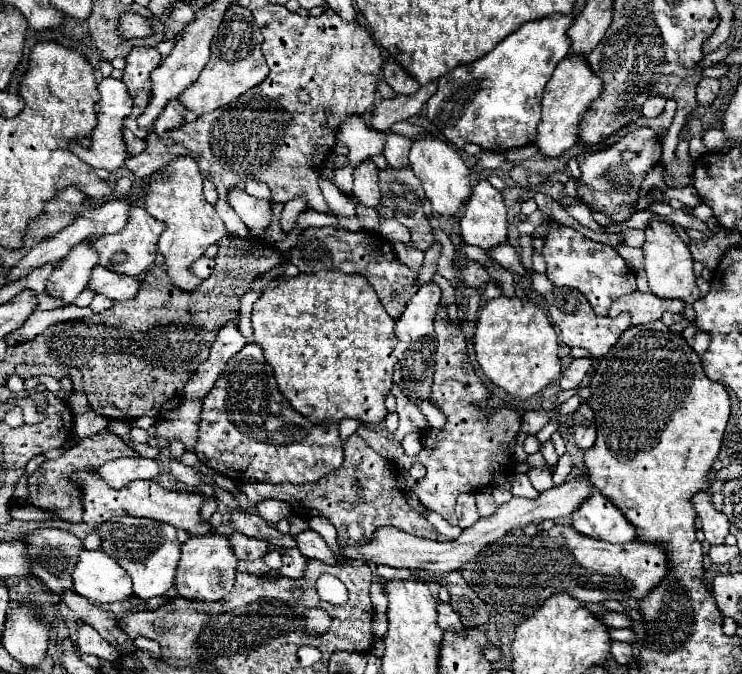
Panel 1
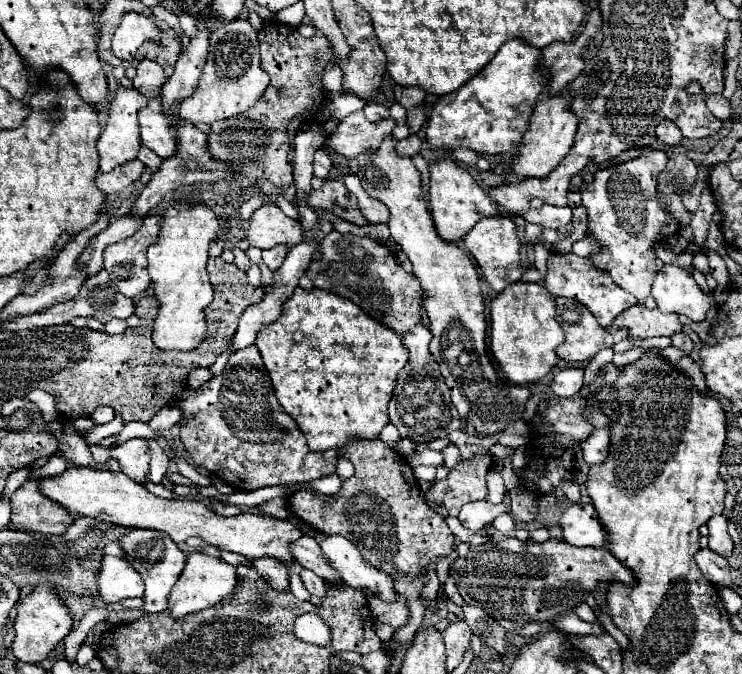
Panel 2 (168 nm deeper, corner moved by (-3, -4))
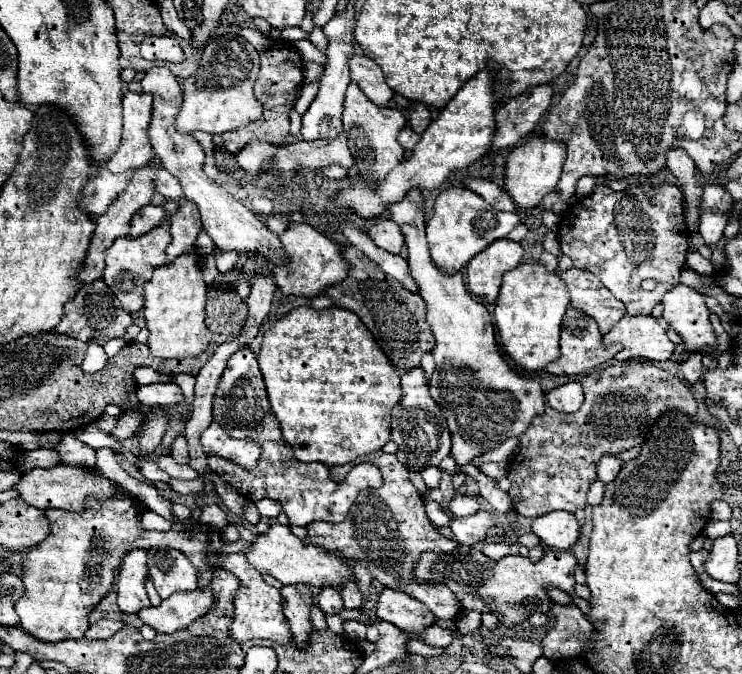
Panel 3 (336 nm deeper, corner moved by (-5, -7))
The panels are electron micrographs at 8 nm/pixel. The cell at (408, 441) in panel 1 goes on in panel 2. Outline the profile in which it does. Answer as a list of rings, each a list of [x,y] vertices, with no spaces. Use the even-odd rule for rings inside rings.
[[[425,449],[425,451],[415,451],[413,457],[407,459],[407,461],[409,461],[411,467],[419,467],[419,465],[433,465],[433,467],[437,467],[437,465],[443,465],[443,455],[439,451]]]

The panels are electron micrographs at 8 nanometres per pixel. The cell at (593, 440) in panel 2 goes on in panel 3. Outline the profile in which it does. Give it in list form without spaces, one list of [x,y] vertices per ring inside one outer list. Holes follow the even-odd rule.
[[[603,456],[603,460],[599,462],[599,468],[597,468],[599,480],[605,482],[605,484],[613,482],[621,468],[623,468],[623,460],[621,458],[617,458],[617,456]]]

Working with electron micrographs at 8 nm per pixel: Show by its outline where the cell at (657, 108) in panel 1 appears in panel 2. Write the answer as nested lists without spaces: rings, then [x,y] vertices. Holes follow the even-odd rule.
[[[663,119],[663,121],[657,125],[655,133],[657,133],[657,137],[659,137],[665,145],[671,145],[671,147],[679,145],[679,141],[683,139],[681,131],[677,129],[677,125],[675,125],[673,121],[669,121],[669,119]]]

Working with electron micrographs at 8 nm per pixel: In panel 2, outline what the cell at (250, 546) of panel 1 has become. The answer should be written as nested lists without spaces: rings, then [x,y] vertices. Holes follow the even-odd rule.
[[[259,557],[259,559],[253,559],[253,567],[273,587],[277,587],[277,589],[289,589],[287,567],[281,561],[277,561],[275,557]]]

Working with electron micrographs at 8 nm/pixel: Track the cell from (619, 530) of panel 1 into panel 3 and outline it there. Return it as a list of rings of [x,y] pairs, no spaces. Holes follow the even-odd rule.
[[[549,512],[531,522],[531,532],[549,548],[569,550],[579,540],[579,524],[569,512]]]

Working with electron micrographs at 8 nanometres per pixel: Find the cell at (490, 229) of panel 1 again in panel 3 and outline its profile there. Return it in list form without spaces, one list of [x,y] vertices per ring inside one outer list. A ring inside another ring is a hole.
[[[495,240],[467,266],[467,288],[473,296],[483,298],[493,304],[499,296],[501,278],[507,270],[513,270],[521,264],[523,248],[511,240]]]

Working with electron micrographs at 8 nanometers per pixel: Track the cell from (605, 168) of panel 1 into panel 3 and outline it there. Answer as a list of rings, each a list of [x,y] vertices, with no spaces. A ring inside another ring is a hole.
[[[599,182],[591,196],[575,202],[561,214],[557,234],[561,252],[573,260],[573,266],[599,276],[603,286],[607,286],[613,296],[625,304],[629,316],[651,314],[653,306],[663,300],[663,294],[679,284],[679,274],[685,268],[685,258],[689,252],[689,234],[683,216],[683,194],[677,186],[671,184],[631,186],[629,192],[615,192]],[[645,280],[655,280],[657,286],[653,290],[643,290],[641,284]]]

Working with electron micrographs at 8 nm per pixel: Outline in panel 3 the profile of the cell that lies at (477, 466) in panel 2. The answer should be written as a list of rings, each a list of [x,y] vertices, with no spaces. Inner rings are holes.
[[[455,492],[455,498],[451,500],[449,508],[451,508],[451,512],[455,516],[471,516],[471,514],[475,514],[479,510],[479,498]]]

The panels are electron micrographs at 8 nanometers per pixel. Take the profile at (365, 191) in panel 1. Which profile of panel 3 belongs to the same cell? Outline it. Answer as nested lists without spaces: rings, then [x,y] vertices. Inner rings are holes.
[[[379,218],[369,228],[369,236],[379,248],[383,248],[383,250],[387,250],[391,254],[401,254],[403,252],[403,240],[405,238],[401,234],[401,228],[393,220],[381,220]]]

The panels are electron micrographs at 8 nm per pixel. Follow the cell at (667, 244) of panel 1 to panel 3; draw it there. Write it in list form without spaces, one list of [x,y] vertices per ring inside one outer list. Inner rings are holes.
[[[677,284],[665,294],[663,308],[665,322],[681,336],[681,344],[685,346],[685,350],[673,358],[673,362],[681,364],[691,354],[705,354],[705,346],[717,348],[717,336],[709,320],[709,310],[699,292]]]

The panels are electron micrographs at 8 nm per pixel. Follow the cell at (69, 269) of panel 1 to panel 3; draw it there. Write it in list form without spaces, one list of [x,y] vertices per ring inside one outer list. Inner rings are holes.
[[[147,204],[143,206],[131,220],[131,236],[145,234],[157,226],[161,226],[167,220],[167,212],[159,204]]]

